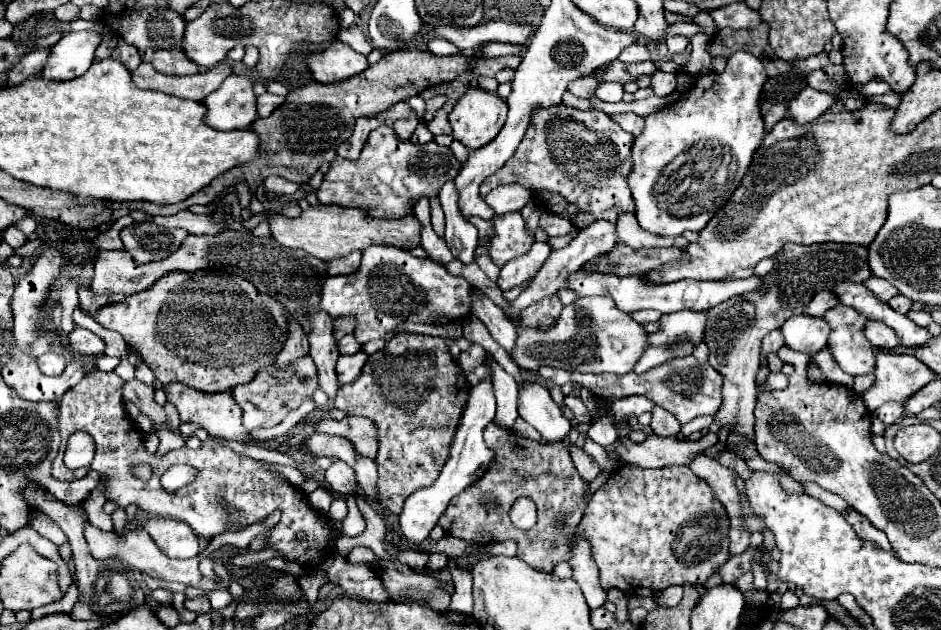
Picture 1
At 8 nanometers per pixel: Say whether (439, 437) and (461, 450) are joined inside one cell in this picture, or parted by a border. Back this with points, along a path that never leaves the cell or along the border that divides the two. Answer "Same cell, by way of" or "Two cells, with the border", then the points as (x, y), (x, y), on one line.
Two cells, with the border (403, 508), (404, 502), (410, 494), (413, 494), (416, 490), (432, 486), (438, 479), (444, 464), (448, 461), (452, 442), (460, 425), (471, 387)

